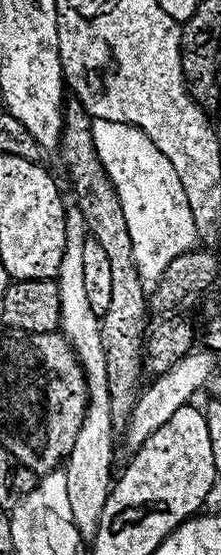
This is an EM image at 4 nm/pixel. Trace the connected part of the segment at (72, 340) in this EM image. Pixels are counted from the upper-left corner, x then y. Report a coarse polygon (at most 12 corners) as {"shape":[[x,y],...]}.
{"shape":[[66,204],[59,329],[89,402],[63,462],[71,515],[97,534],[114,476],[107,359],[83,275],[83,211]]}

